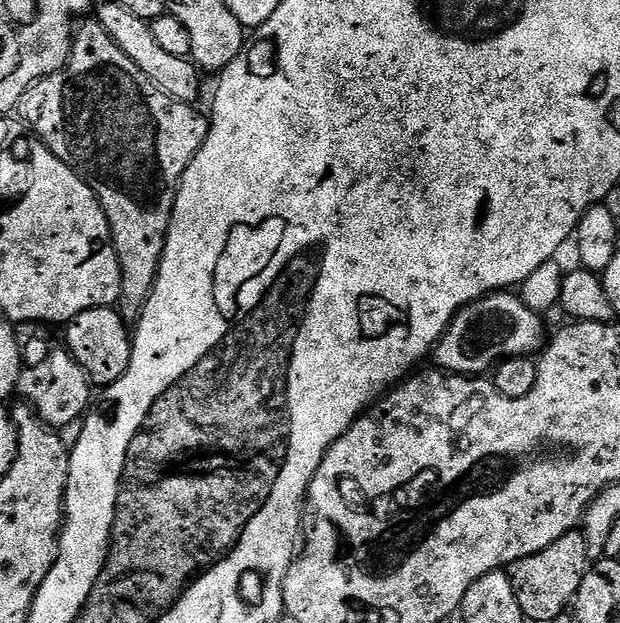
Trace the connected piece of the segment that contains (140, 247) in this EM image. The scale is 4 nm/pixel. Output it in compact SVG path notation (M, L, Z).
M91 17L83 22L74 32L67 64L57 73L34 83L23 94L21 107L27 110L29 118L35 119L34 134L62 163L74 169L99 198L121 265L121 293L117 310L124 319L135 321L151 296L159 272L179 182L207 140L209 119L204 112L202 115L198 111L198 106L182 103L161 93L161 89L157 89L157 85L153 85L153 81L149 81L149 77L145 77L145 73L129 61L129 57L125 57L113 37L105 33L98 18Z

